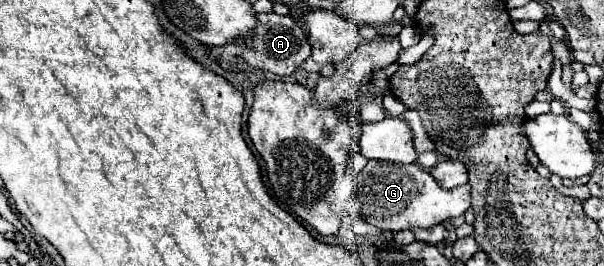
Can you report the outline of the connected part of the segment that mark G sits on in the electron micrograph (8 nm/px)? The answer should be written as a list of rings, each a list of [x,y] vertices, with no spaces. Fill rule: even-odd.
[[[367,161],[365,169],[357,175],[355,183],[357,183],[355,201],[359,215],[367,223],[383,231],[397,233],[413,227],[433,227],[451,217],[463,215],[471,207],[469,185],[445,191],[437,185],[433,175],[427,173],[419,163],[393,165],[391,161]]]

